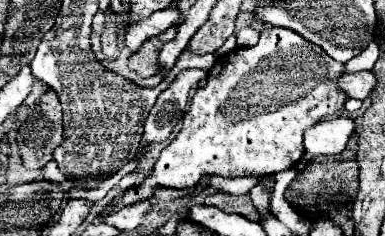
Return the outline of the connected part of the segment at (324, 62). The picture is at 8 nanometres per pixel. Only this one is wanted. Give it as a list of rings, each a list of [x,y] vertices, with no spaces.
[[[264,29],[260,33],[260,41],[254,47],[240,47],[230,55],[216,59],[210,69],[206,87],[198,89],[192,97],[190,109],[184,115],[182,129],[178,131],[176,139],[166,149],[162,149],[154,165],[154,175],[148,175],[138,187],[120,193],[108,209],[120,209],[124,205],[150,199],[154,195],[154,187],[194,187],[204,173],[258,179],[262,175],[276,175],[278,171],[292,169],[292,165],[296,165],[296,161],[300,161],[304,155],[304,131],[316,125],[320,119],[342,111],[348,97],[338,89],[338,77],[344,73],[344,63],[334,61],[324,53],[324,49],[306,41],[302,35],[292,33],[292,29]]]

